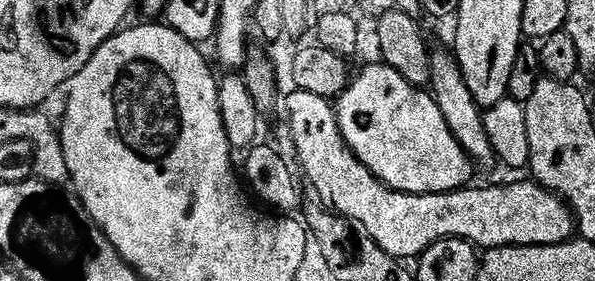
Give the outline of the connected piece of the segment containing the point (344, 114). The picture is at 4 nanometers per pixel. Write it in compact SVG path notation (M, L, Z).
M377 64L366 66L353 75L350 86L336 100L338 123L354 155L386 186L403 190L409 194L447 194L449 190L461 190L476 169L465 148L452 134L440 104L436 104L433 93L421 86L413 86L400 72L391 66Z

